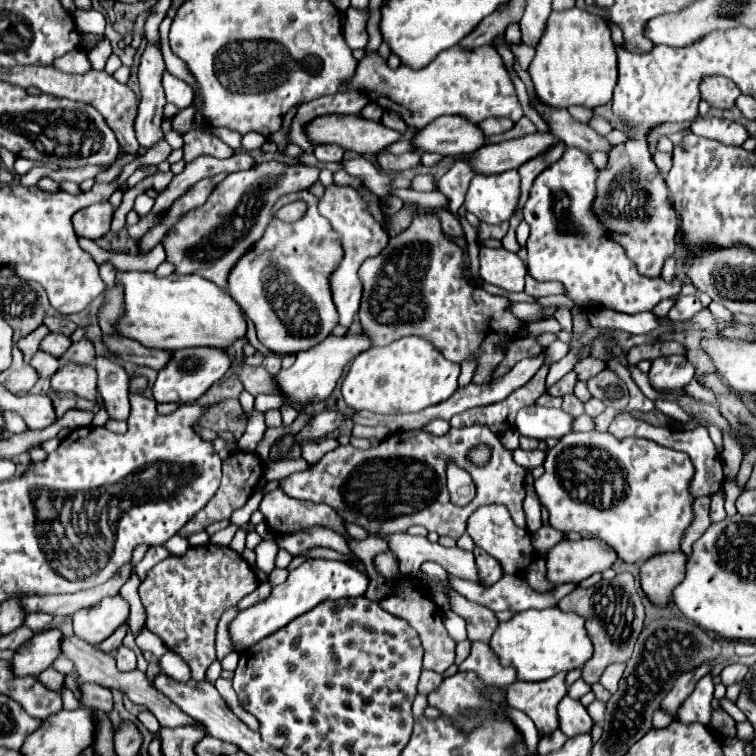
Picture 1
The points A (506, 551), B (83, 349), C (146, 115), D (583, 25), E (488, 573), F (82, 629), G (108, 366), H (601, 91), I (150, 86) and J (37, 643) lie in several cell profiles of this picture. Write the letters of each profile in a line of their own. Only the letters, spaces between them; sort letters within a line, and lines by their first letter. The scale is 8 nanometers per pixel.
A
B
C I
D H
E
F
G
J

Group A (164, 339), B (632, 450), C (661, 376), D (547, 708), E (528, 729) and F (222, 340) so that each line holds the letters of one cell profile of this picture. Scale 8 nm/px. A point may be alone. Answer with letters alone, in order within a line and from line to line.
A F
B
C
D
E

